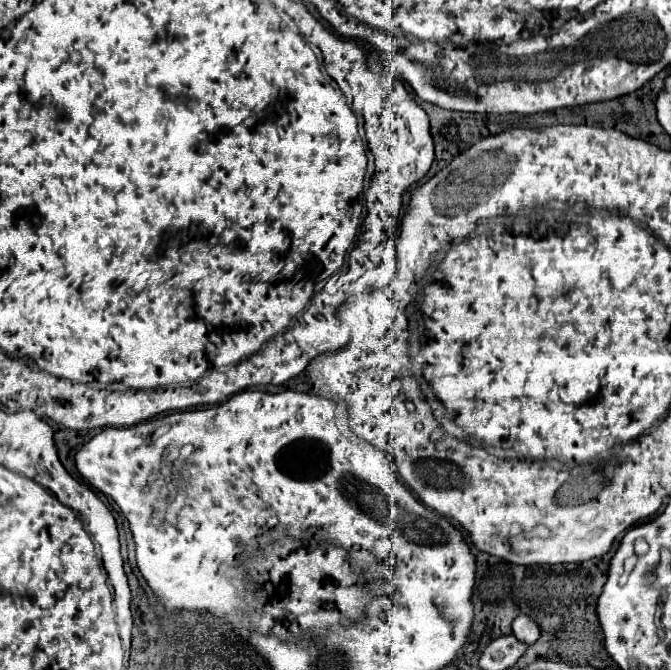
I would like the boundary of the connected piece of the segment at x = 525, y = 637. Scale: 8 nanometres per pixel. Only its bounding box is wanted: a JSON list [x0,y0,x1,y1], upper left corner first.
[512,614,540,646]

